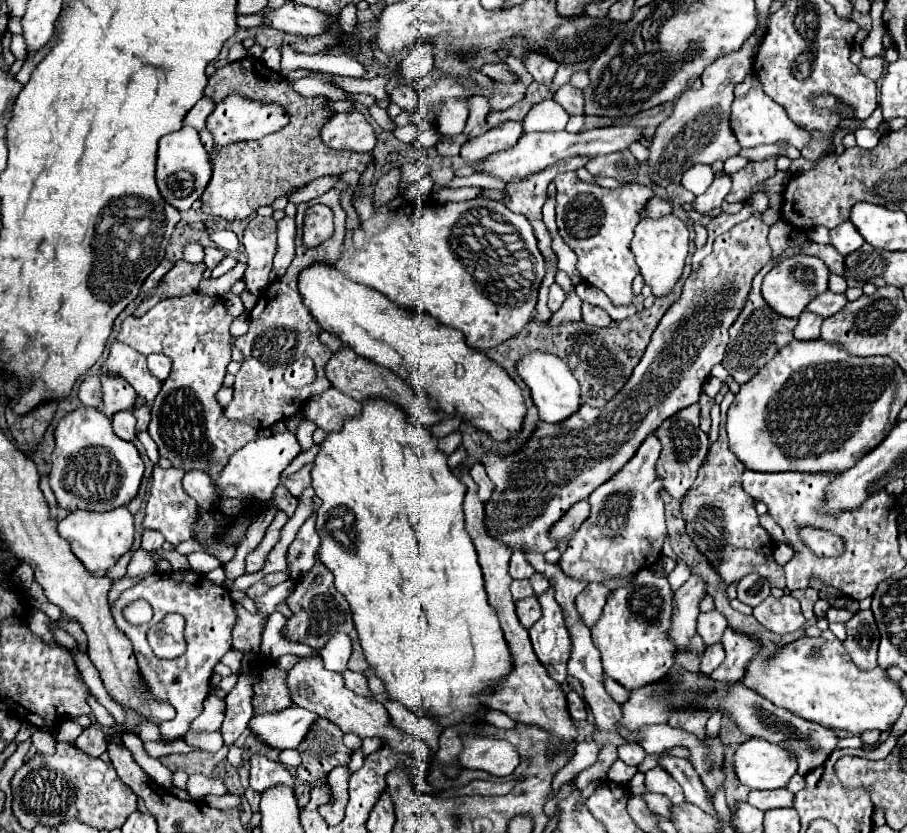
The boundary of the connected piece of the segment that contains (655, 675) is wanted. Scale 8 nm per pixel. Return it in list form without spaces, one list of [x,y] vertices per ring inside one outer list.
[[[640,570],[630,584],[608,594],[602,616],[590,628],[592,642],[602,652],[606,676],[616,680],[626,690],[638,690],[664,680],[674,666],[676,646],[668,640],[672,596],[674,594],[664,576],[656,576],[652,570]]]

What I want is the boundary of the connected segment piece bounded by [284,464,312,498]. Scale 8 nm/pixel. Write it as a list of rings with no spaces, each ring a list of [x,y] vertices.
[[[306,464],[306,466],[302,466],[296,474],[292,474],[292,476],[286,478],[284,486],[288,488],[288,492],[290,492],[292,496],[298,498],[298,496],[302,494],[302,490],[304,490],[306,486],[310,486],[310,470],[312,470],[312,464]]]

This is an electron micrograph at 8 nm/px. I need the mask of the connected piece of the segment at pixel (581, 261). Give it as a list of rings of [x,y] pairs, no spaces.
[[[576,172],[558,174],[554,182],[558,188],[558,232],[578,256],[578,270],[582,274],[582,280],[602,290],[616,306],[632,304],[632,280],[638,274],[638,268],[630,250],[630,240],[636,224],[644,218],[648,200],[654,196],[652,188],[642,184],[624,184],[616,190],[600,188],[596,184],[582,182]]]

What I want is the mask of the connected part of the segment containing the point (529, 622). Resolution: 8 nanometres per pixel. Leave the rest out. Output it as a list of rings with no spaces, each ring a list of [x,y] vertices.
[[[524,598],[524,600],[516,602],[516,614],[524,628],[532,628],[540,620],[538,598]]]

